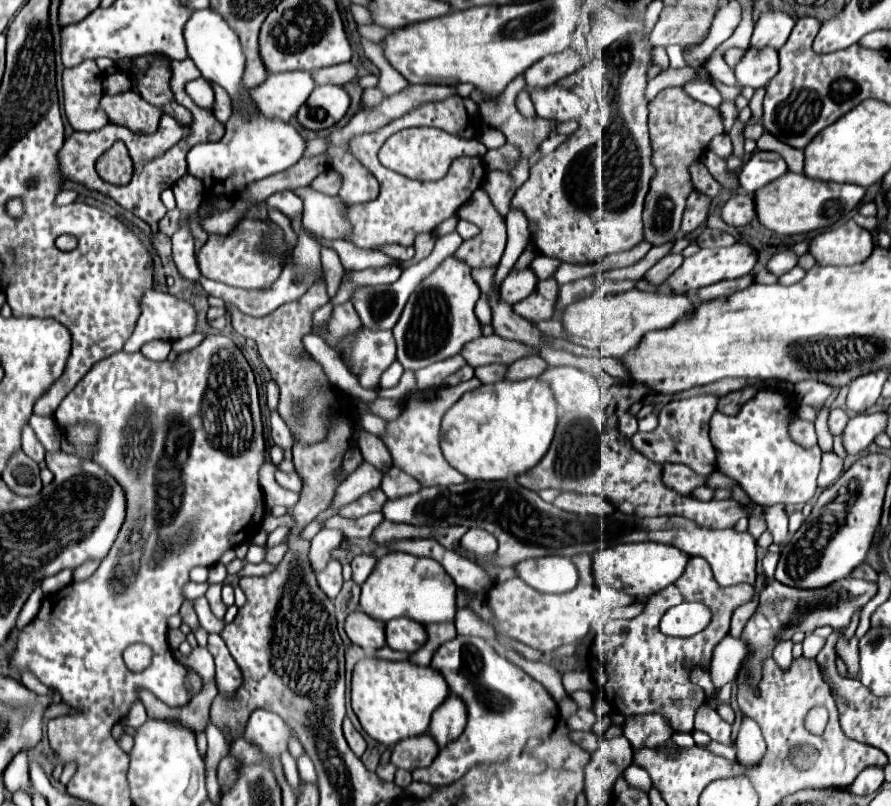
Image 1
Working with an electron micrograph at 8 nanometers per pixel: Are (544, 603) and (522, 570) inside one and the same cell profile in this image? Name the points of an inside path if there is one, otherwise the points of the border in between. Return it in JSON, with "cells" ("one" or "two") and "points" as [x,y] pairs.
{"cells":"two","points":[[516,577],[539,592],[553,594],[570,592],[579,581],[577,567],[571,560]]}

